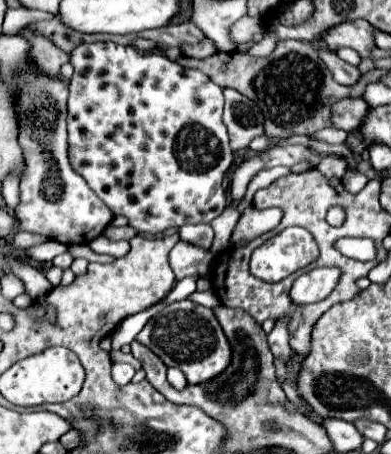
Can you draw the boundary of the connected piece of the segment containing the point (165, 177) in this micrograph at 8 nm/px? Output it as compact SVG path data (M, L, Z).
M85 43L79 45L71 53L71 63L75 67L75 73L69 81L69 117L67 117L67 129L69 129L69 159L71 167L87 181L87 185L97 193L97 197L115 213L115 215L125 215L129 219L129 225L137 229L141 235L159 235L171 227L183 227L187 223L197 225L197 223L211 223L215 217L223 213L227 207L227 195L221 187L223 183L223 173L233 165L233 151L229 145L229 135L227 127L221 121L223 113L223 91L219 85L211 83L207 75L199 69L185 69L177 65L175 61L167 59L161 53L147 53L141 55L135 51L135 47L123 47L117 43Z

